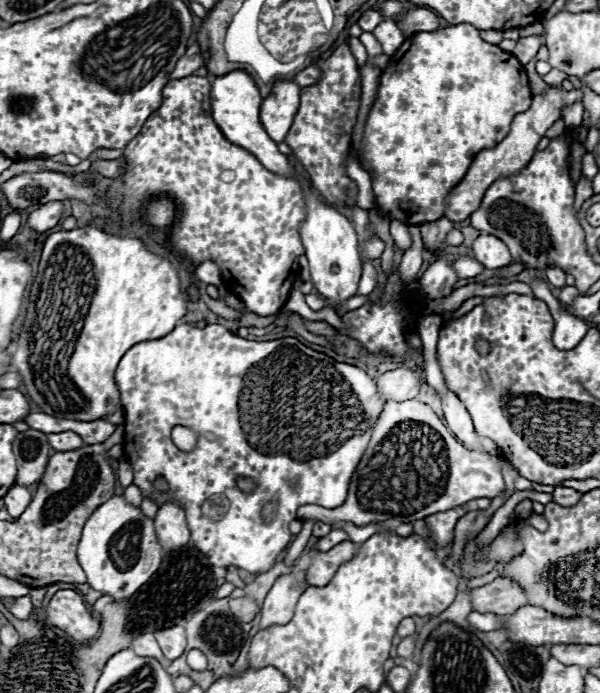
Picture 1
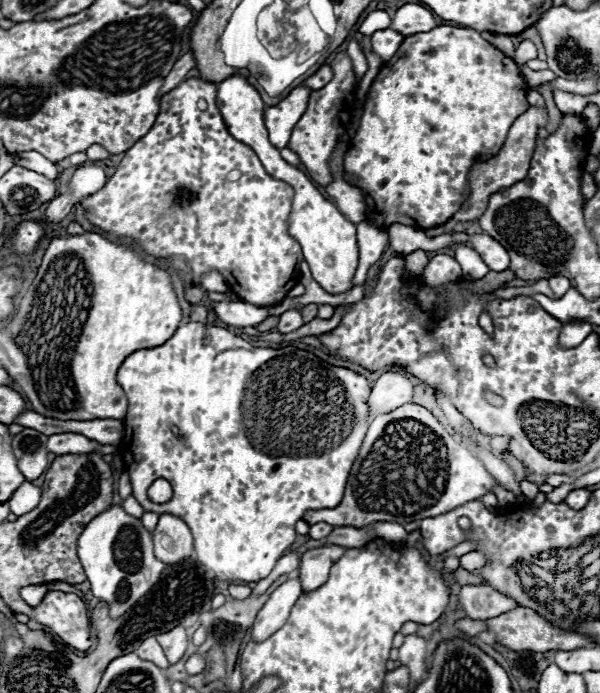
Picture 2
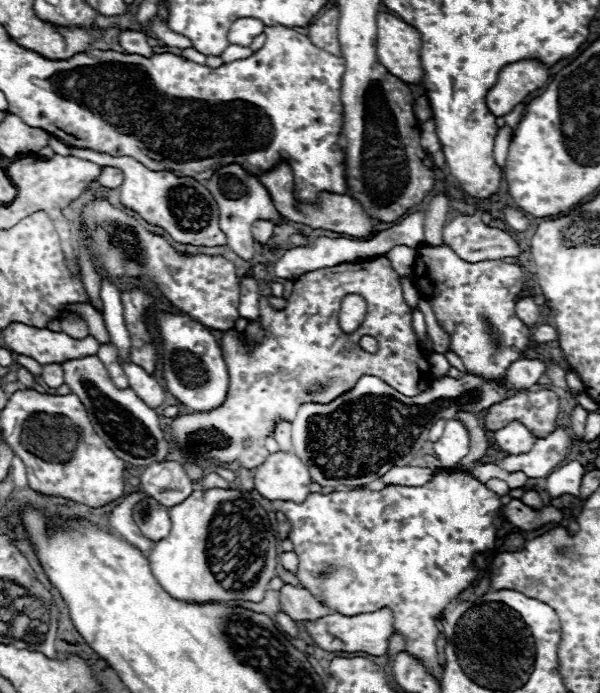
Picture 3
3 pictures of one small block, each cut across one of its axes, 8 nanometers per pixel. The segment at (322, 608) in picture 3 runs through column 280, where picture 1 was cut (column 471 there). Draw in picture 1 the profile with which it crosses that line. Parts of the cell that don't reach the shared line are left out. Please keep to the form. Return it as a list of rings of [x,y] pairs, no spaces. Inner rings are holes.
[[[496,578],[492,584],[472,588],[468,590],[468,594],[470,594],[472,610],[480,614],[490,612],[496,616],[506,616],[516,612],[516,608],[528,604],[526,594],[506,578]]]

